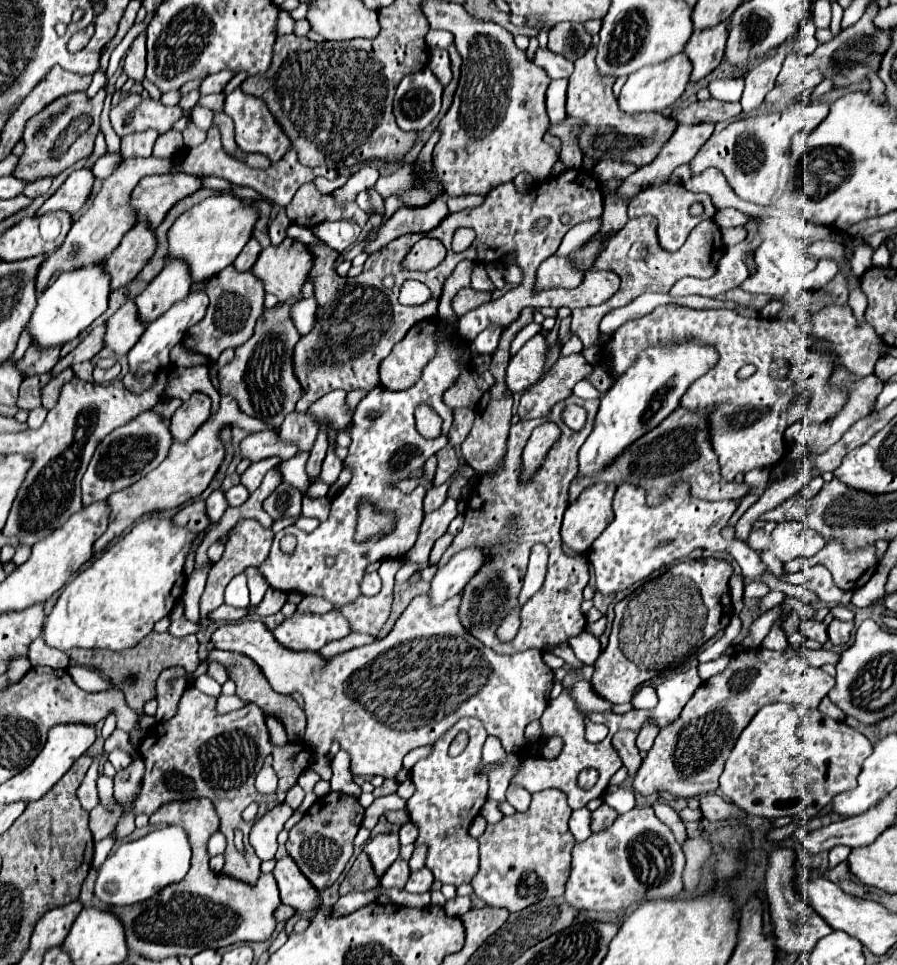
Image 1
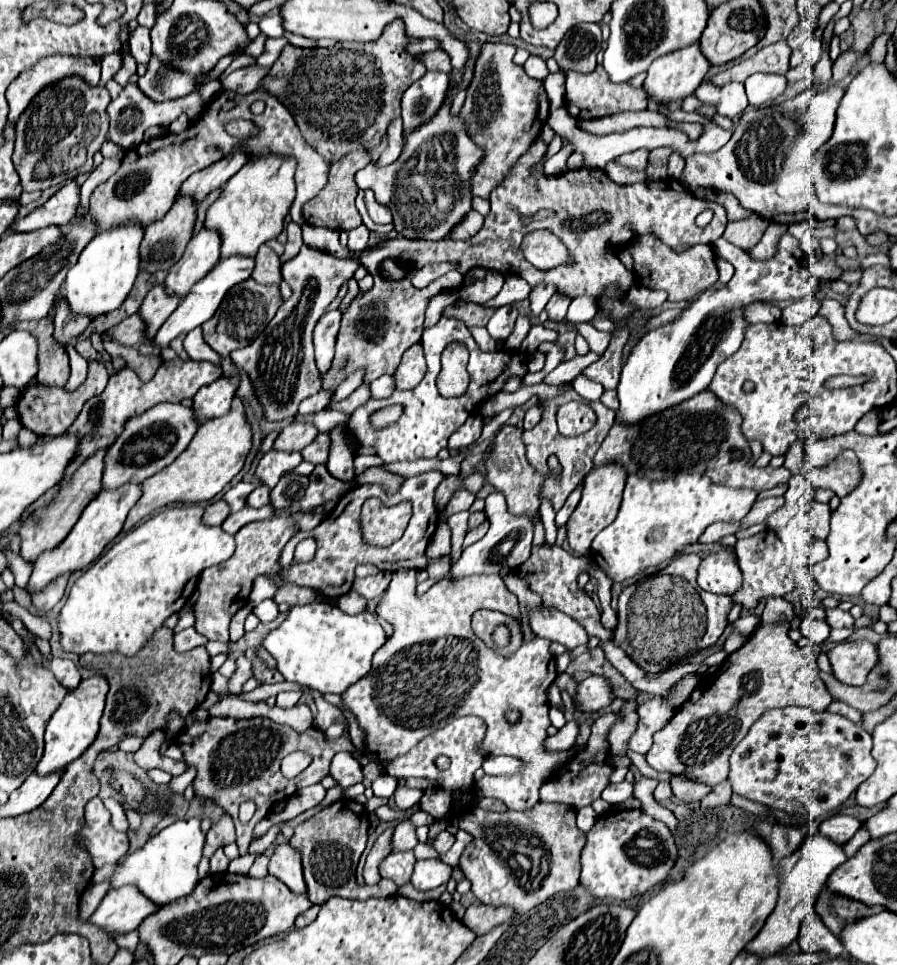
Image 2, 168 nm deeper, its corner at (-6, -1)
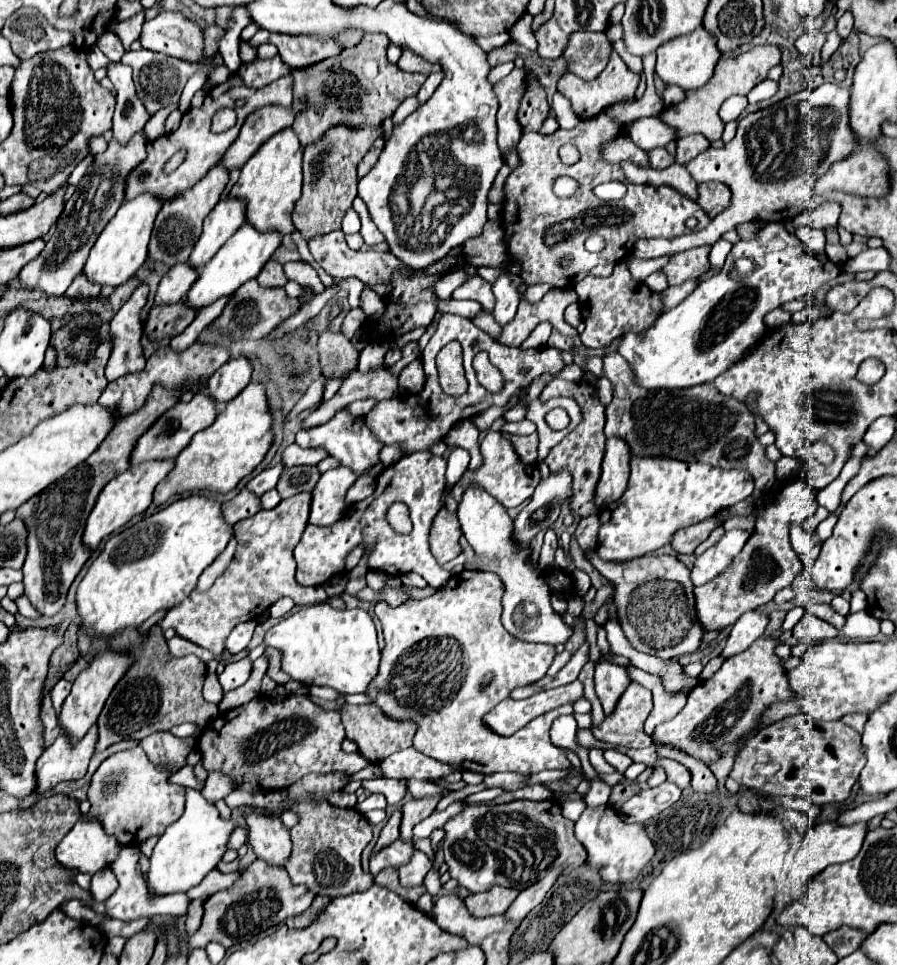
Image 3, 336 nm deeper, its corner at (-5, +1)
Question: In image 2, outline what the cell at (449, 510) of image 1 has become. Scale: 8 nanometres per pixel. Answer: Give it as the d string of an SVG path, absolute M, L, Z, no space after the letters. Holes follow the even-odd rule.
M458 490L458 492L452 496L452 500L448 502L448 506L440 512L440 522L446 522L446 520L448 520L452 514L456 514L456 512L468 510L468 508L472 506L474 498L476 498L476 494L470 494L470 492L466 492L466 490Z

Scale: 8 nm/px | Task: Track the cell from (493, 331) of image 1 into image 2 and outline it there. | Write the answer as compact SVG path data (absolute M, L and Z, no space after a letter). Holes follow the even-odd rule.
M506 304L494 312L486 328L496 342L504 342L510 336L516 318L518 318L518 310L512 304Z

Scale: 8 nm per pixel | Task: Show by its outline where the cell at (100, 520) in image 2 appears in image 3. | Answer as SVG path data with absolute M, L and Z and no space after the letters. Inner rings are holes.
M147 460L143 464L127 468L121 476L113 478L103 488L103 492L99 494L95 508L87 518L87 528L85 528L85 534L83 534L83 542L91 550L95 550L103 538L107 538L111 532L115 532L123 524L127 524L133 516L141 514L153 502L155 486L173 470L173 466L175 466L175 460Z

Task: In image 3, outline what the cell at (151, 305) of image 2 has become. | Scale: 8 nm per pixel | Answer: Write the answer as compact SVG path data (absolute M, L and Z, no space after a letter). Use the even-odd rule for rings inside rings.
M189 262L171 266L171 270L163 276L159 284L155 304L175 304L175 300L181 300L183 296L187 296L187 292L191 290L197 278L199 278L199 272L197 268L189 266Z

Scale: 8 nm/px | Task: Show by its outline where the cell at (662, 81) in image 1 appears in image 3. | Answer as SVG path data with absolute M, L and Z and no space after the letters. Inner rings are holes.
M699 26L695 32L691 32L687 36L677 36L675 40L669 40L667 44L661 44L657 48L655 72L665 84L677 84L683 90L701 88L713 76L719 56L721 54L717 50L717 40L711 36L711 32L707 32L703 26Z

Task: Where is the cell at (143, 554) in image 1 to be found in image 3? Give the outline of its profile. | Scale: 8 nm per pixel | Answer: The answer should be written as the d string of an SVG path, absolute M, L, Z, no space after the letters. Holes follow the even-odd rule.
M189 496L179 498L167 508L147 516L119 534L111 536L99 556L89 566L85 578L77 590L77 610L81 616L81 630L91 634L105 634L113 636L123 628L137 628L149 616L163 608L173 608L181 604L197 586L201 572L213 564L213 560L227 548L233 536L233 528L225 522L221 514L221 502L207 498L207 496Z

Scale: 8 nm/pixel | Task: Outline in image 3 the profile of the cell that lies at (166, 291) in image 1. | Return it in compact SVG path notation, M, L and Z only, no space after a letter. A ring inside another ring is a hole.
M227 196L209 212L203 224L203 234L189 258L191 266L201 268L203 264L207 264L217 254L217 250L229 240L229 236L233 236L243 226L247 212L245 206L247 204L243 198Z

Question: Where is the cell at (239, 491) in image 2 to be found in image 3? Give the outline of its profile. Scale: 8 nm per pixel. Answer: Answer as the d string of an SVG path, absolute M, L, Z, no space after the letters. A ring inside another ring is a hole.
M277 462L277 464L273 464L273 466L265 468L259 476L255 476L255 478L247 484L247 488L249 488L255 496L263 496L263 492L267 492L267 490L271 490L271 488L277 486L277 482L279 482L283 470L285 470L283 462Z

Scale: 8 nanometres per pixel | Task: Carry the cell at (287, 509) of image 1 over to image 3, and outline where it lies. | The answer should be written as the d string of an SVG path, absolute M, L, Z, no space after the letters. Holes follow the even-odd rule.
M295 466L287 468L277 484L281 498L291 498L299 492L311 492L319 480L321 472L317 466Z

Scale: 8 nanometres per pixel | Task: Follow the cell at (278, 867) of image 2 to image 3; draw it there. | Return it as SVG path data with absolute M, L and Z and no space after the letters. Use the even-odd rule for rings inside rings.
M245 810L243 818L249 828L249 844L257 858L273 866L283 866L291 854L291 840L281 818L257 810Z

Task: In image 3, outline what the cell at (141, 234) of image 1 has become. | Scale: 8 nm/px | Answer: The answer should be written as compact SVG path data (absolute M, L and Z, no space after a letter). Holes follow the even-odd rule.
M217 164L193 188L189 188L187 192L167 200L163 204L161 212L157 214L157 220L155 220L155 230L153 230L151 242L149 242L149 258L165 262L167 266L173 266L177 262L187 262L195 242L201 236L203 220L215 208L215 204L219 202L227 182L229 182L227 168L223 164Z

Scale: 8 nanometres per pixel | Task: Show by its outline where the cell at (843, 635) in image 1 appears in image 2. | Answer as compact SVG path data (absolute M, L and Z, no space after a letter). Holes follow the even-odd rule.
M826 610L826 622L832 626L832 628L852 628L854 626L854 618L850 616L850 612L844 612L844 610Z

